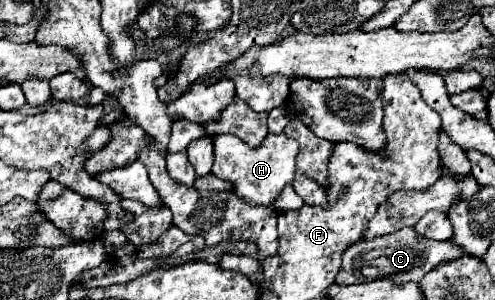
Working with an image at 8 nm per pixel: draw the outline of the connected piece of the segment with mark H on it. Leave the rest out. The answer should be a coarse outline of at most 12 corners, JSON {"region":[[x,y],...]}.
{"region":[[214,136],[212,174],[244,202],[274,208],[294,180],[298,142]]}

